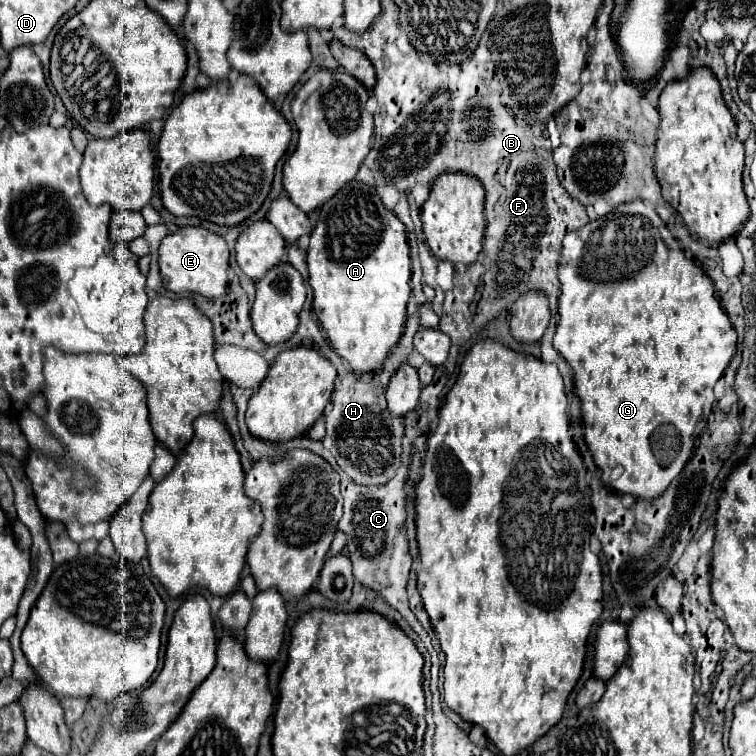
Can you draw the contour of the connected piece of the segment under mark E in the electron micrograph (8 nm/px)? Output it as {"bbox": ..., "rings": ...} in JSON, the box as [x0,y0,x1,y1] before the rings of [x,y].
{"bbox":[159,225,229,299],"rings":[[[187,225],[167,235],[159,247],[159,267],[161,267],[163,285],[169,291],[199,293],[207,299],[217,299],[227,293],[229,249],[221,235],[211,233],[205,227]]]}

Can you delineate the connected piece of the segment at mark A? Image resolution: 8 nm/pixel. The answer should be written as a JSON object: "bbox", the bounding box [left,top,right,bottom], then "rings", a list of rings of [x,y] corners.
{"bbox":[307,181,411,373],"rings":[[[351,181],[343,187],[343,191],[339,191],[339,195],[321,207],[319,221],[311,233],[307,267],[309,285],[313,289],[313,311],[335,353],[353,373],[379,371],[405,329],[405,303],[411,295],[411,259],[405,227],[391,211],[385,209],[375,187]]]}

